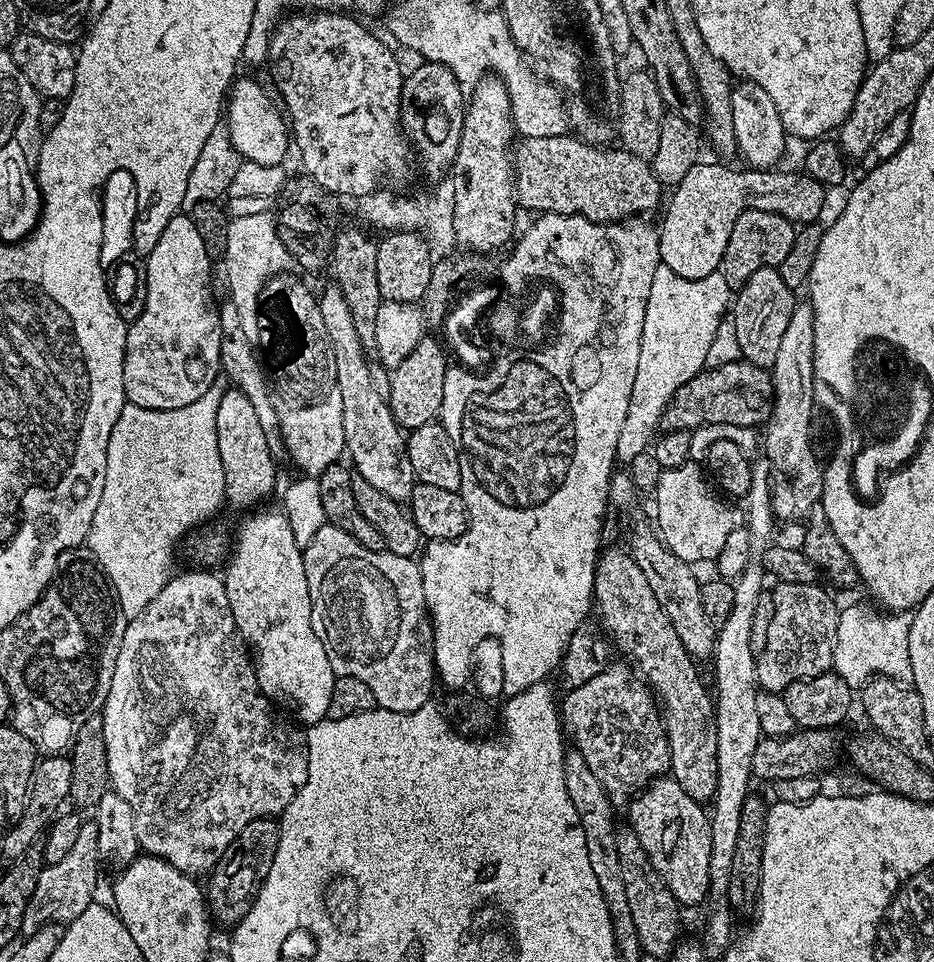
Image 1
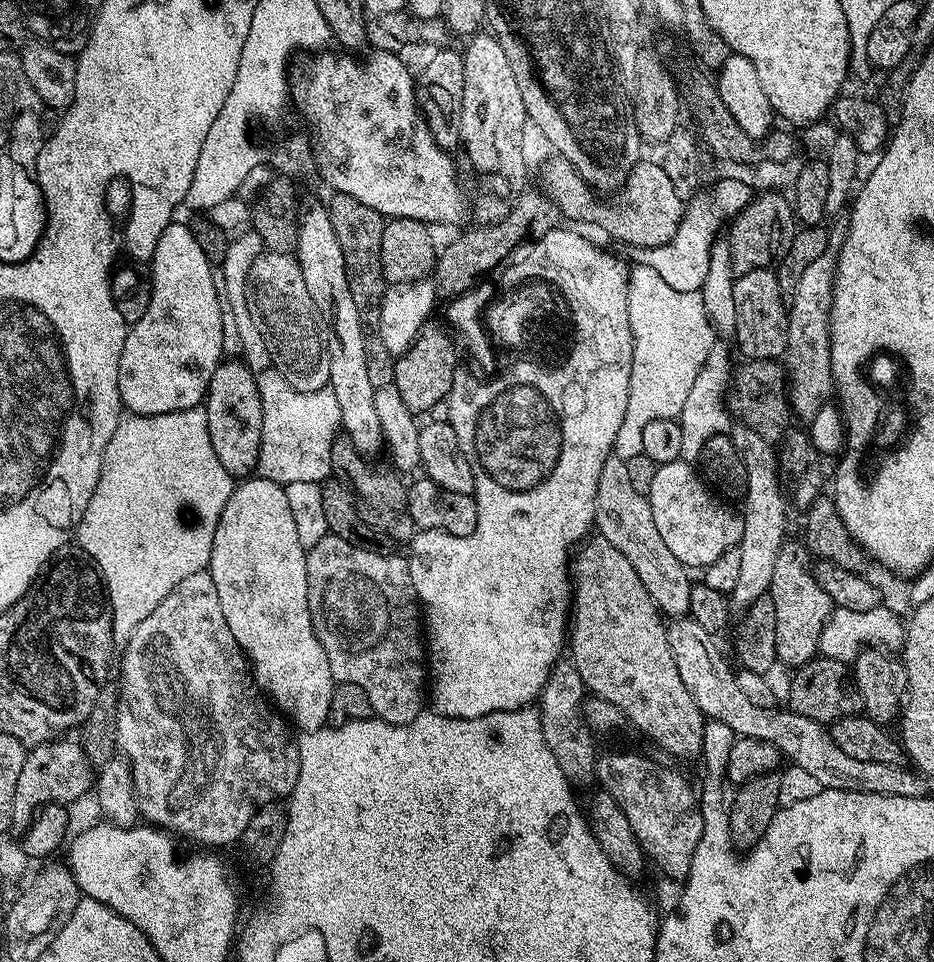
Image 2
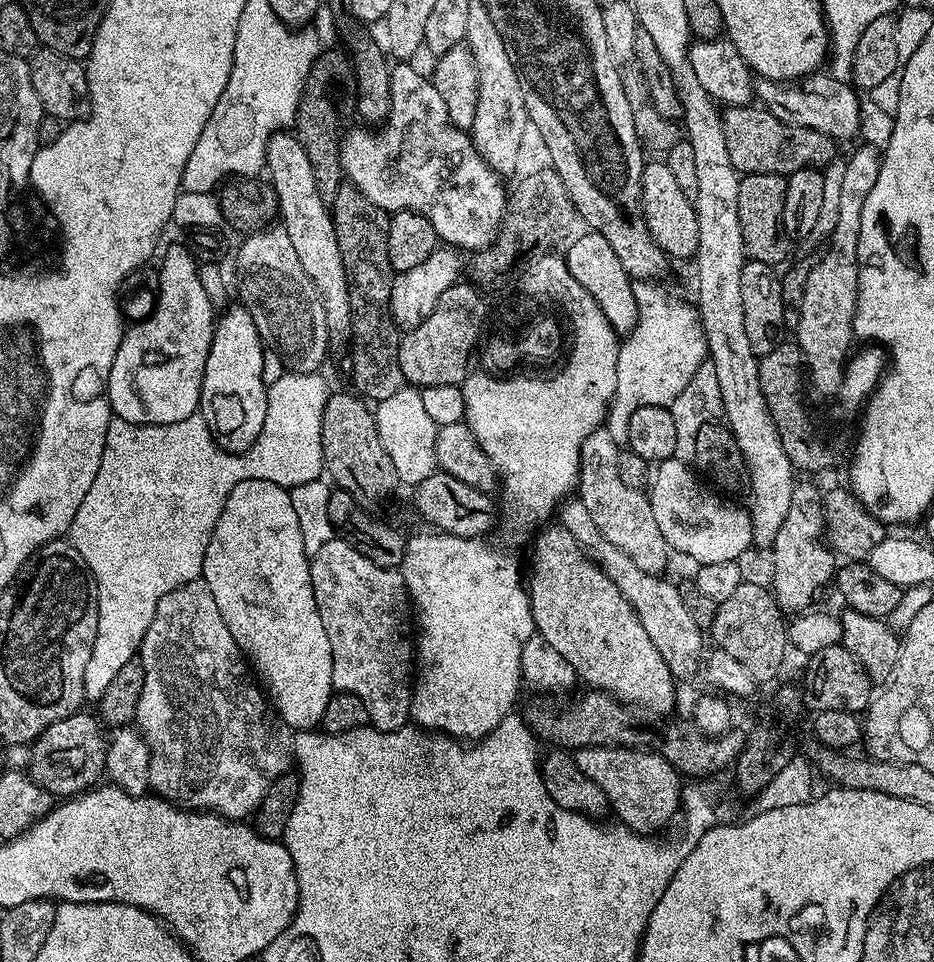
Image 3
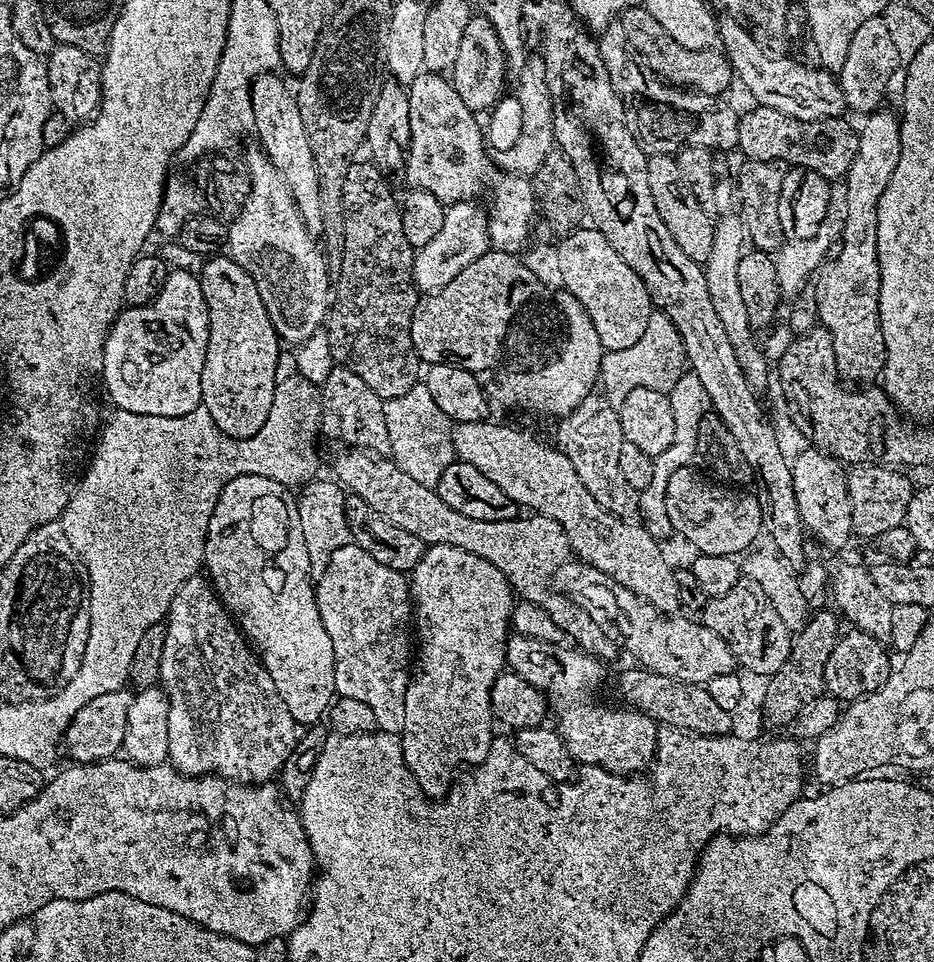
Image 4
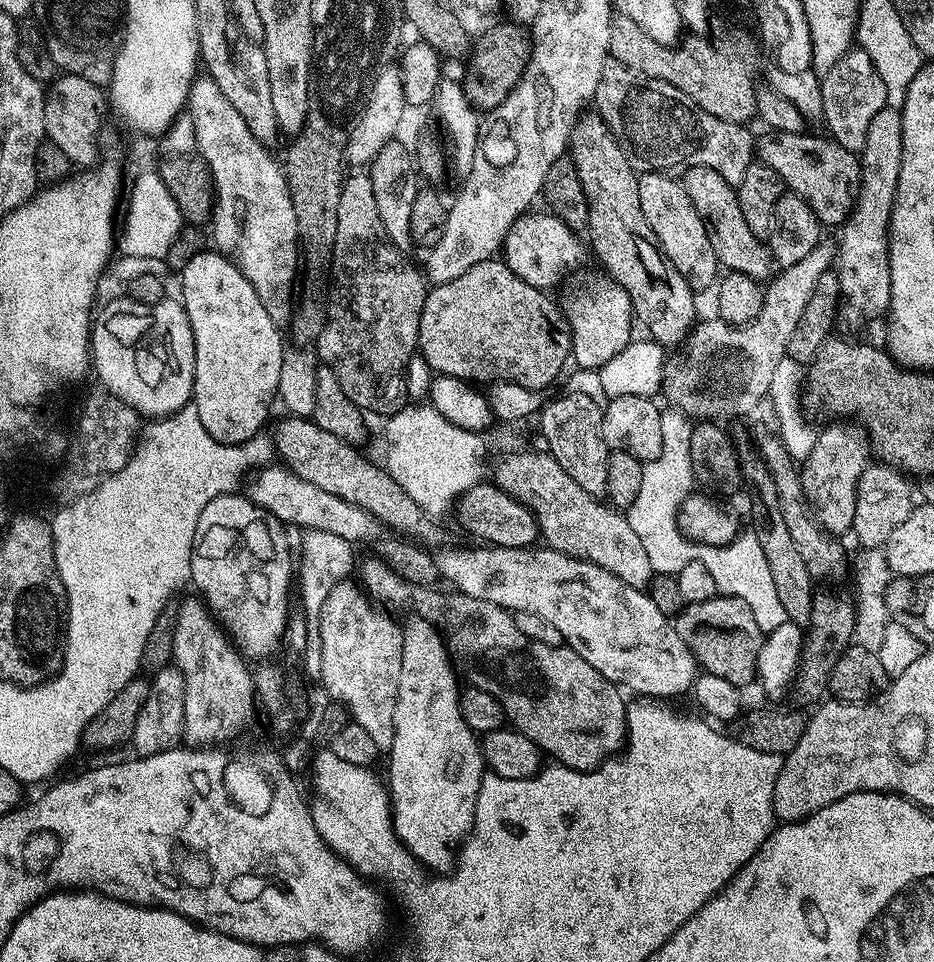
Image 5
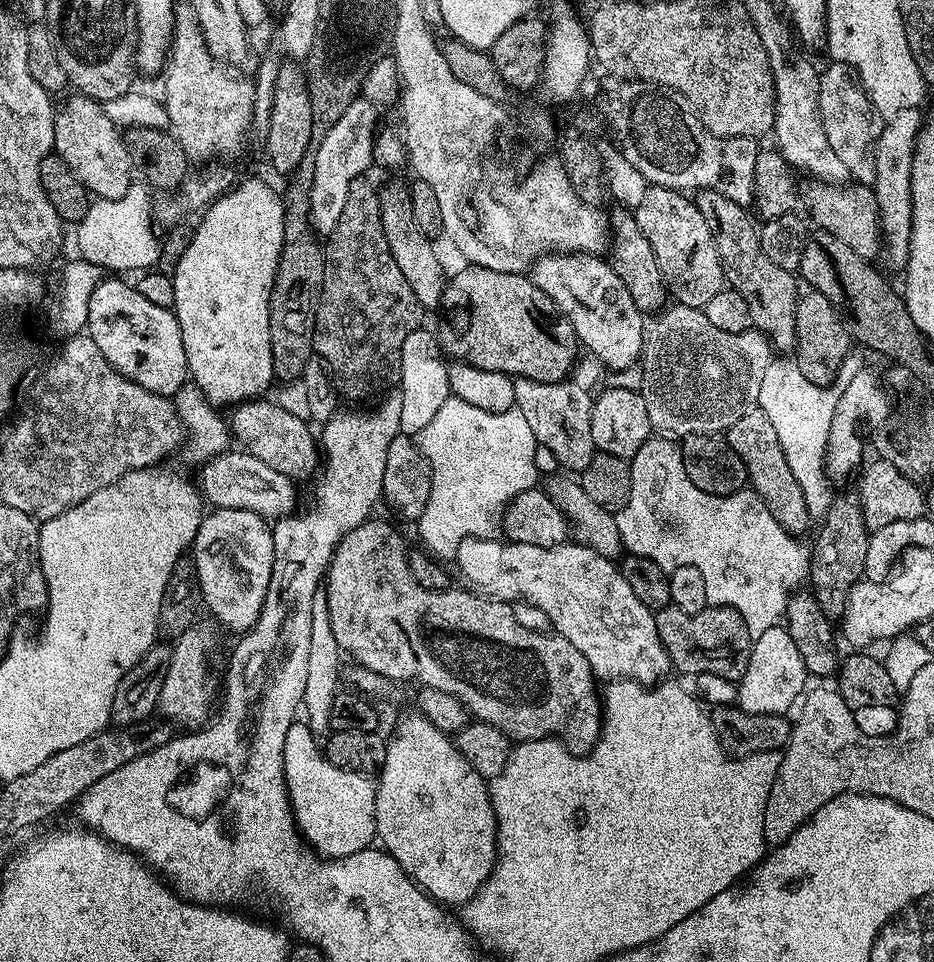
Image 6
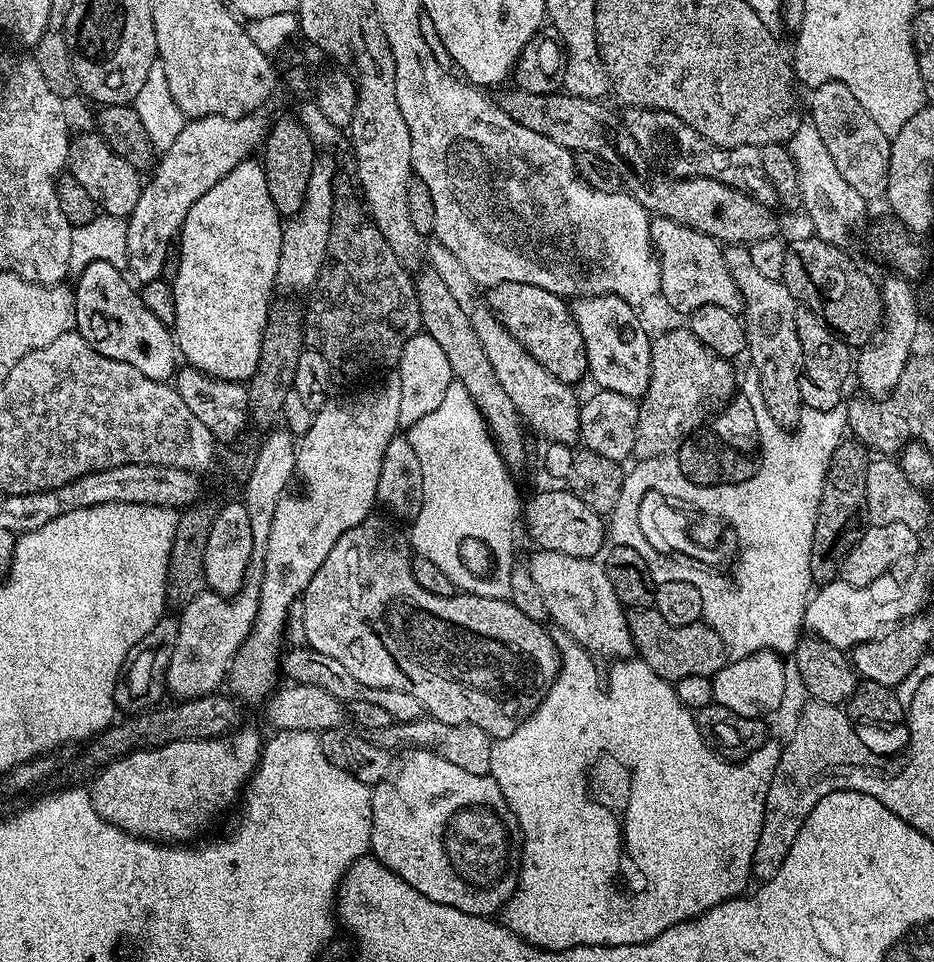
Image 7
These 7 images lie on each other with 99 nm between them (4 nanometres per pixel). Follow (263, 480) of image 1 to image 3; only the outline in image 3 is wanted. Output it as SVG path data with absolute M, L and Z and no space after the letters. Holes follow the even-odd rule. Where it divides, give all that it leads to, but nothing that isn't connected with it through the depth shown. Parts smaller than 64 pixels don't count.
M243 306L235 307L225 307L219 313L210 354L206 358L198 412L212 431L214 443L225 452L239 454L254 443L264 428L268 388L266 380L264 384L266 345L254 326L254 318L250 318Z

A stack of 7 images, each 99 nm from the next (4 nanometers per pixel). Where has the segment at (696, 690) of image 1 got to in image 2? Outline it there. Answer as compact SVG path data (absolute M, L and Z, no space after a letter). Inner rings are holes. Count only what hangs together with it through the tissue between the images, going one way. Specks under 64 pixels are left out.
M589 535L575 549L570 564L570 584L570 631L566 636L566 648L569 653L572 651L570 663L578 670L585 689L593 697L609 700L618 706L627 723L629 720L642 735L657 740L670 755L680 760L699 757L703 750L706 717L698 702L690 698L690 690L686 690L682 674L678 674L665 617L650 598L646 586L642 586L642 578L638 578L634 566L630 566L630 558L626 558L622 550L610 546L604 536Z

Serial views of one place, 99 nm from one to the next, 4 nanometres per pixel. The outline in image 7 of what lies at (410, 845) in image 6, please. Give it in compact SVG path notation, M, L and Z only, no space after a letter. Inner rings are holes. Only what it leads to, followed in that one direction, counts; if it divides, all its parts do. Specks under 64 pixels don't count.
M412 750L405 756L408 757L401 764L399 761L398 767L395 769L394 775L391 778L372 788L371 855L375 859L382 861L390 871L396 874L398 878L402 878L402 882L406 882L412 886L418 894L424 894L426 898L438 902L442 906L454 906L454 910L462 910L471 916L491 917L493 914L499 913L503 909L505 902L512 899L512 895L515 894L520 883L522 837L520 827L518 826L518 818L510 810L510 806L506 802L506 798L502 794L498 782L493 780L491 775L475 776L474 774L466 774L466 770L462 770L458 766L446 762L446 758L442 758L438 754L427 750Z

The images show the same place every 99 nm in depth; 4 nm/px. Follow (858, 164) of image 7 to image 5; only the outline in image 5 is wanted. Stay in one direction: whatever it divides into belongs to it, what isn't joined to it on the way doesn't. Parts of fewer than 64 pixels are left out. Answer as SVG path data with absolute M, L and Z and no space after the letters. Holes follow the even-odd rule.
M859 46L849 48L848 53L823 76L820 81L820 93L822 94L822 121L828 129L827 135L846 150L854 153L861 152L866 146L866 130L870 130L870 121L878 110L882 110L888 104L886 86L874 66L870 62L870 54Z

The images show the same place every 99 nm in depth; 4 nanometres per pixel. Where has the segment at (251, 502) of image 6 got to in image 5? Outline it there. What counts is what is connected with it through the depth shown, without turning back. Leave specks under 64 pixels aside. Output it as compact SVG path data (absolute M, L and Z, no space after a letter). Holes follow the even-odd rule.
M267 465L255 471L249 479L251 480L246 489L248 499L274 514L285 525L296 524L306 530L320 529L336 534L353 544L374 544L385 537L386 529L383 522L374 518L368 511L362 510L362 506L354 506L342 498L335 497L334 494L327 493L326 490L319 489L318 486L311 485L281 465Z

